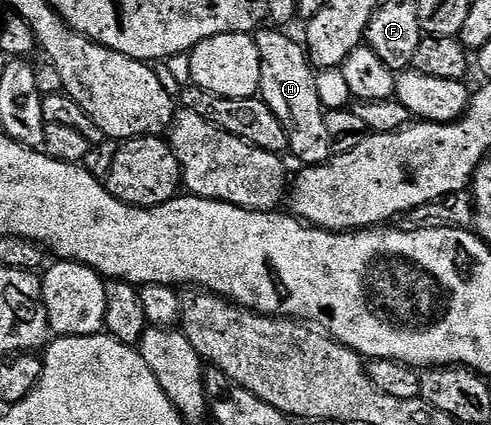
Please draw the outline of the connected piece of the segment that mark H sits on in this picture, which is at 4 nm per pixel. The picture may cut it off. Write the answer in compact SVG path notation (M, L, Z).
M261 28L256 31L261 56L261 88L259 97L268 104L289 133L288 149L299 156L306 166L326 162L334 153L334 142L328 134L325 107L317 91L317 74L306 47L288 38L281 28Z

